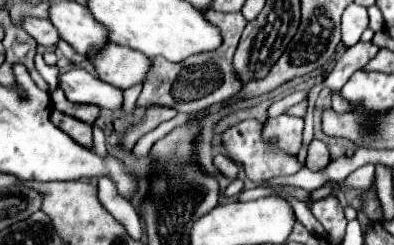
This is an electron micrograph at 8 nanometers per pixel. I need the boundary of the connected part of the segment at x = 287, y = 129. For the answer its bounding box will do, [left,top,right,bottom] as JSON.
[263,114,303,154]

